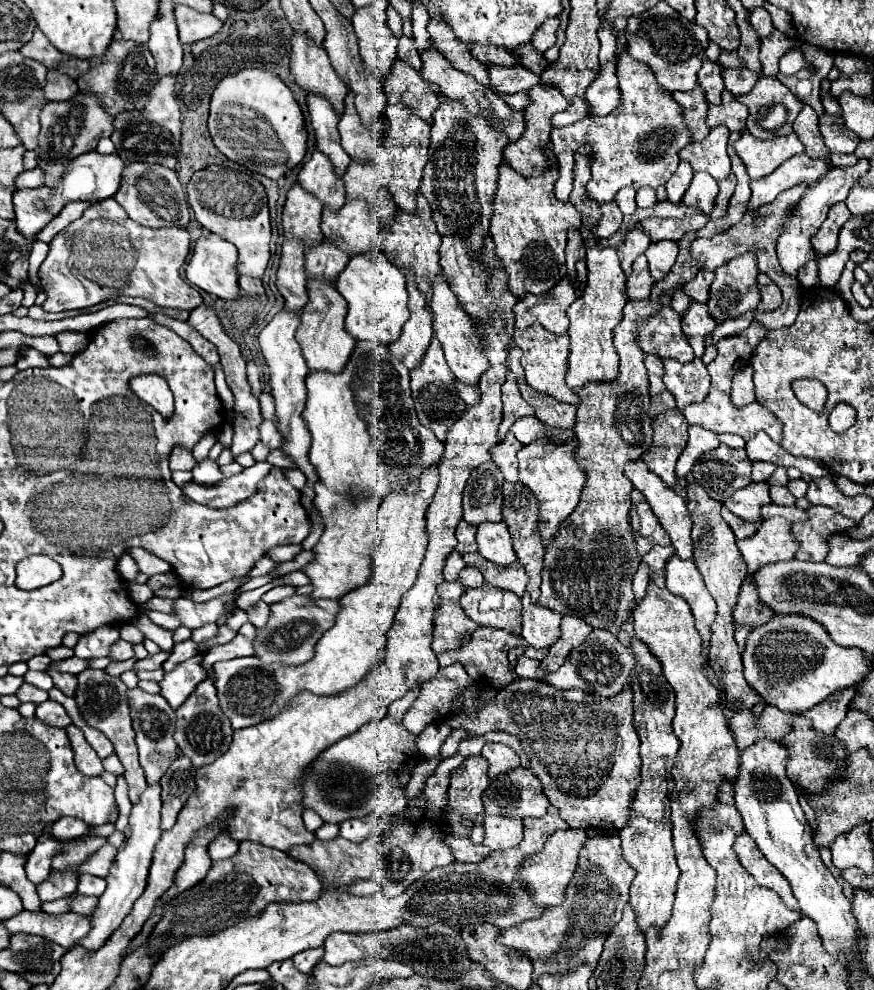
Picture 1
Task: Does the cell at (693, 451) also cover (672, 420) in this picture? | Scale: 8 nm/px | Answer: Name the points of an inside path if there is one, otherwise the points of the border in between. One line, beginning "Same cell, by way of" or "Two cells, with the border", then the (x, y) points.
Two cells, with the border (681, 481), (676, 474), (676, 464), (680, 454), (682, 454), (683, 449), (686, 447), (689, 438), (689, 435), (687, 435), (689, 425)

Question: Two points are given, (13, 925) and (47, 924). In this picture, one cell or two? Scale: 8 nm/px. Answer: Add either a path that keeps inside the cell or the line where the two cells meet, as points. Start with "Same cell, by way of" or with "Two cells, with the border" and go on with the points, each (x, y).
Same cell, by way of (47, 921)

